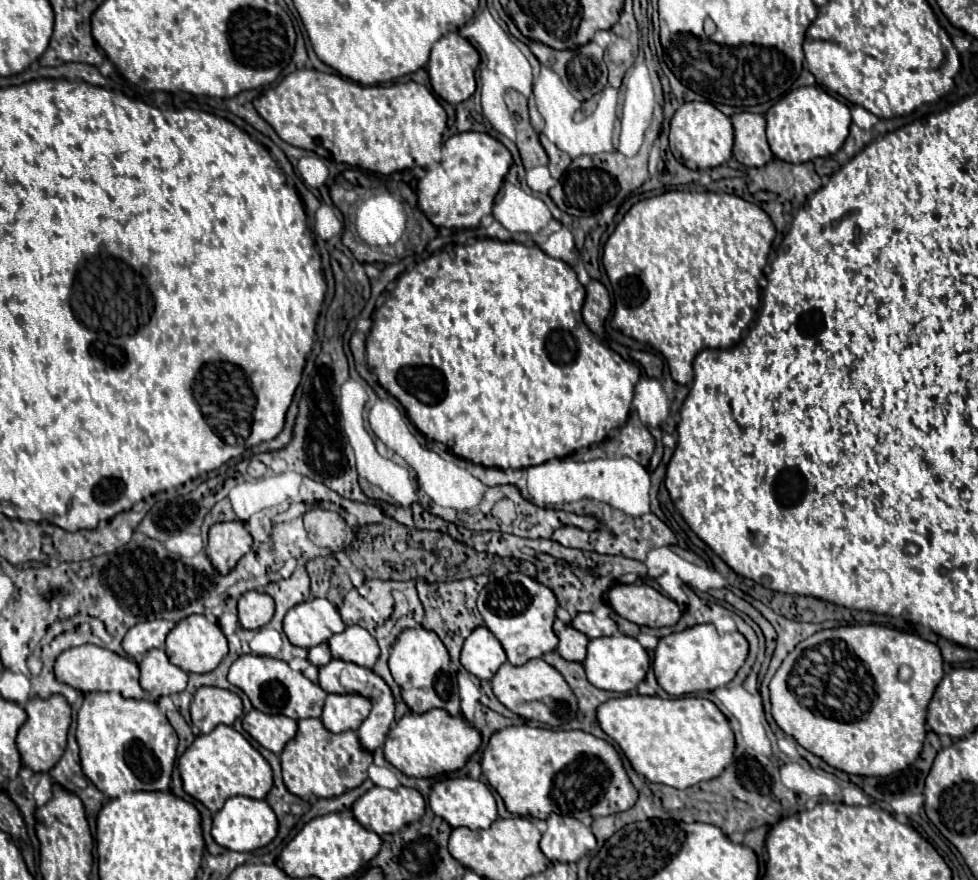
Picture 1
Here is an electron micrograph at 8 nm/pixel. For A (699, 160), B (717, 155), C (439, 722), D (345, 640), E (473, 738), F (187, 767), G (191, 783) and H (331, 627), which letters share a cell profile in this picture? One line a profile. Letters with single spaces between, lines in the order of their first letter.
A B
C E
D
F G
H

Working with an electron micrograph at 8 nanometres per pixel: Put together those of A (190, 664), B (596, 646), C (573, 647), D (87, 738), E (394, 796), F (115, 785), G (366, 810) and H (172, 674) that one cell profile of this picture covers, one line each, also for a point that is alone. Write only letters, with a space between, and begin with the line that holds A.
A
B
C
D F
E G
H

